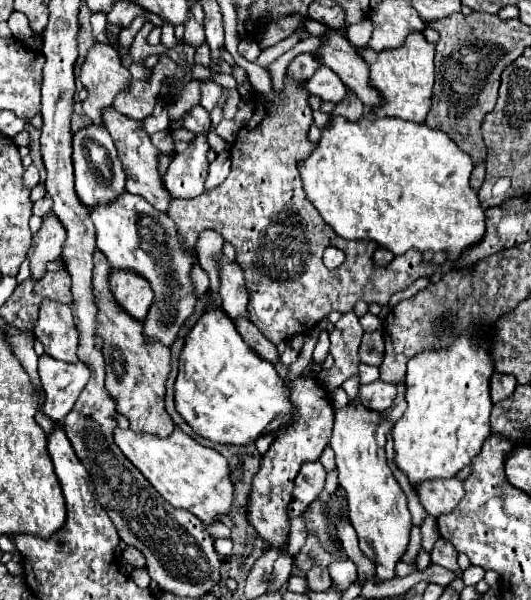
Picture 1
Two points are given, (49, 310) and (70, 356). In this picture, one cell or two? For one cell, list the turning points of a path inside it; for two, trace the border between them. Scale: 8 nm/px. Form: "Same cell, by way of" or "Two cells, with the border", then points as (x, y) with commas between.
Same cell, by way of (57, 347)

